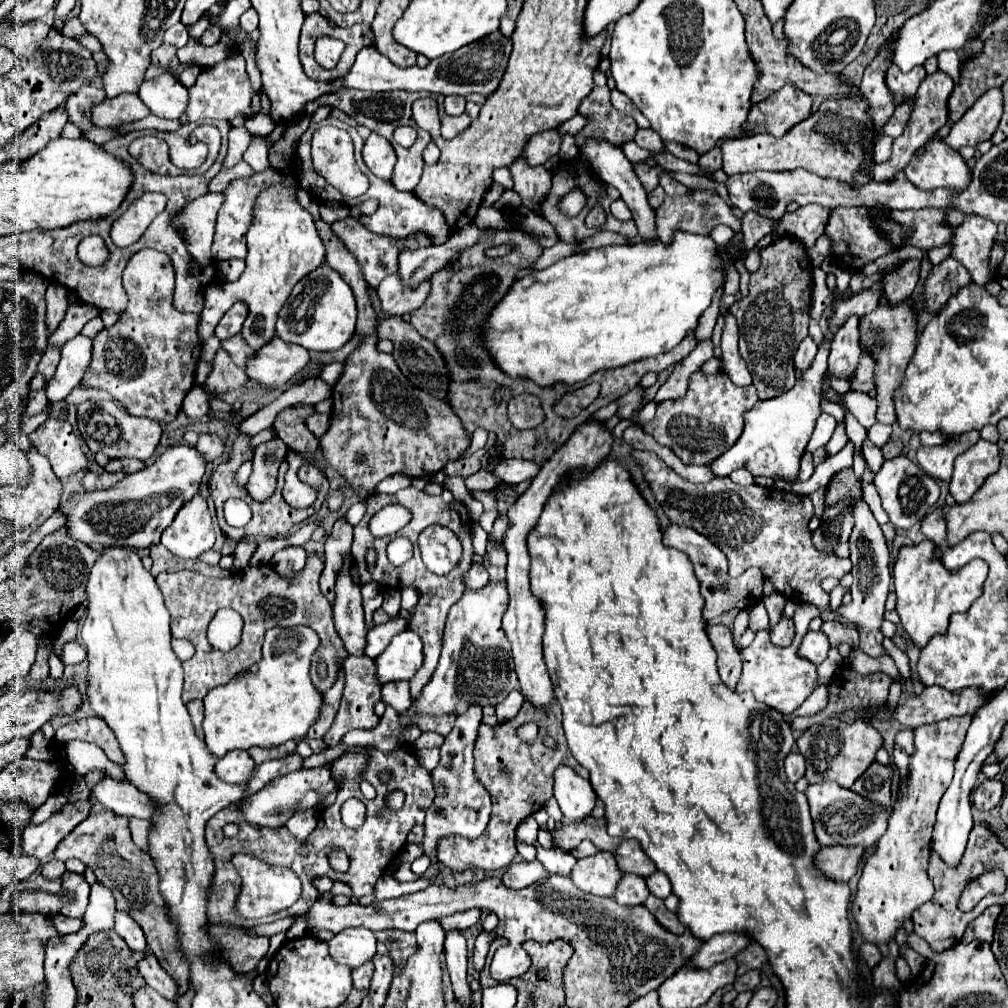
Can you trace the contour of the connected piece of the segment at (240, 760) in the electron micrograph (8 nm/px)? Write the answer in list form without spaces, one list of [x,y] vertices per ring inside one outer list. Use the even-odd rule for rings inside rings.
[[[232,750],[216,762],[216,774],[230,784],[244,784],[252,778],[256,764],[246,750]]]

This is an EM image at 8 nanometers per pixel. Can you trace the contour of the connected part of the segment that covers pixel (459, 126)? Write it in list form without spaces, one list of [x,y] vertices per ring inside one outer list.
[[[436,94],[436,100],[438,100],[438,106],[440,106],[440,118],[442,118],[442,138],[454,138],[458,136],[462,130],[466,130],[470,126],[470,116],[468,114],[462,114],[462,116],[448,116],[442,108],[442,102],[444,102],[444,96],[442,94]]]

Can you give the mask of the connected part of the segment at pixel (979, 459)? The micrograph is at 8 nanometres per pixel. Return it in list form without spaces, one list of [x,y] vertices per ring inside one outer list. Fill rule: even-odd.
[[[978,440],[970,450],[960,454],[954,462],[950,478],[950,494],[958,504],[968,502],[972,494],[986,482],[990,474],[998,470],[1000,450],[996,444]]]

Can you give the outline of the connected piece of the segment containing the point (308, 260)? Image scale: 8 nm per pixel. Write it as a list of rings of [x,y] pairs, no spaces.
[[[282,172],[284,180],[274,182],[266,190],[258,194],[254,204],[254,218],[248,228],[248,256],[246,270],[236,282],[210,282],[206,288],[204,308],[200,314],[198,335],[205,342],[212,334],[224,313],[234,304],[234,300],[246,300],[250,314],[244,322],[242,336],[252,346],[252,350],[262,348],[274,336],[274,324],[278,318],[278,308],[282,300],[290,294],[294,284],[310,274],[324,262],[324,244],[318,238],[314,228],[314,218],[308,210],[304,210],[296,200],[298,182],[290,172]]]

